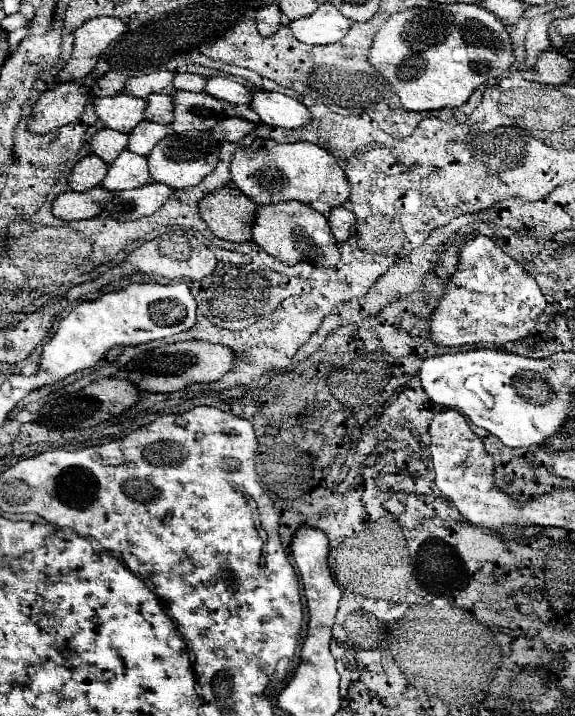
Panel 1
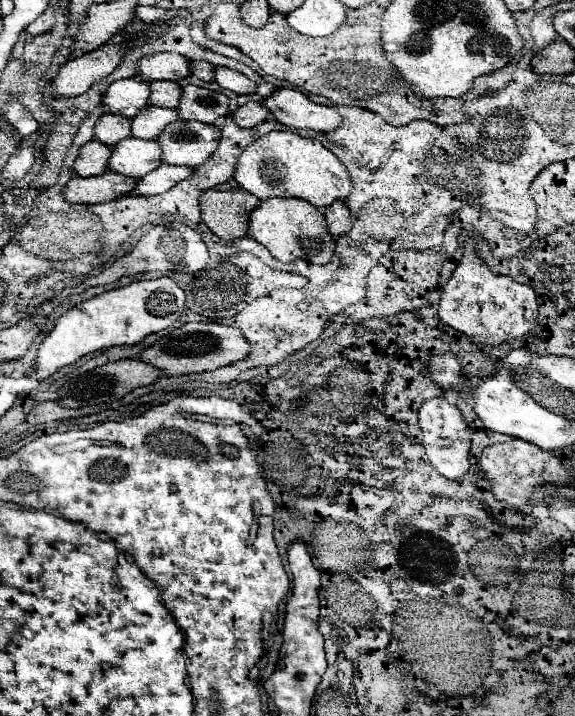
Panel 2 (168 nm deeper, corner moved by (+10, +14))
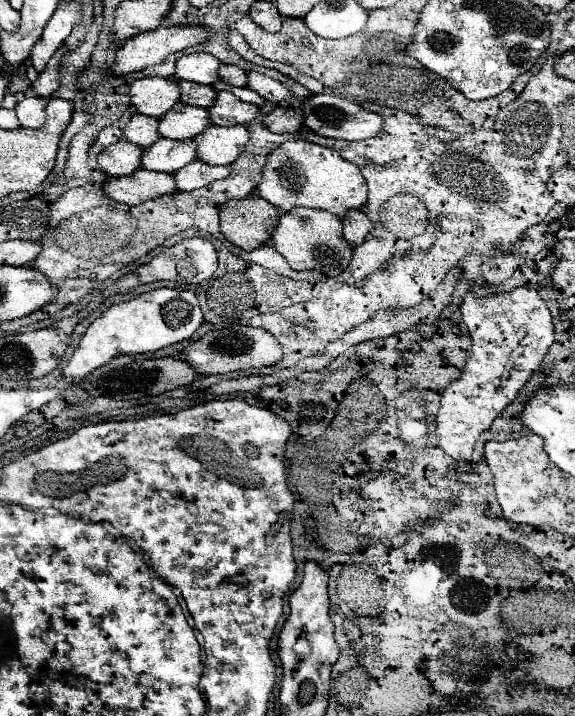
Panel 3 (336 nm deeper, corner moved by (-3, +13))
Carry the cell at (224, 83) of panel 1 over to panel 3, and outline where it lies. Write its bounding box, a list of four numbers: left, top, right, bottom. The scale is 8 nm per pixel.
[249,73,295,105]

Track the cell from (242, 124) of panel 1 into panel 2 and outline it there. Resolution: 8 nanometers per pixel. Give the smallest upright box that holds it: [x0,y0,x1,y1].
[232,102,268,128]

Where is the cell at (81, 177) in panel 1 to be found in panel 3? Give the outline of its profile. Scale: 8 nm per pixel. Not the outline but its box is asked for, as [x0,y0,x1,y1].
[99,139,143,177]

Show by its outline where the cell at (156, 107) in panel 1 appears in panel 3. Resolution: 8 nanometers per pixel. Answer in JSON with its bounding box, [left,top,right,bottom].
[179,81,217,109]

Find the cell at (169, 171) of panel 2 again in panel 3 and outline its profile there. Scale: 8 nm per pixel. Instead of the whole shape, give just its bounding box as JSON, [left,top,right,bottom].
[173,161,231,191]

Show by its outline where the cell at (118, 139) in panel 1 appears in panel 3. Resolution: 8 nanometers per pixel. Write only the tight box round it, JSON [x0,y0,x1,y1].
[123,115,161,147]

